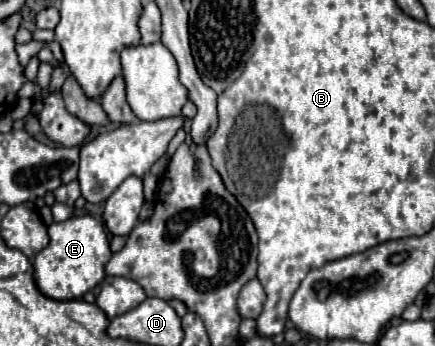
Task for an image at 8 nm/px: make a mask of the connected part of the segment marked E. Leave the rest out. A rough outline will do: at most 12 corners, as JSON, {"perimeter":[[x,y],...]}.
{"perimeter":[[71,216],[49,226],[35,282],[73,300],[105,278],[103,224]]}

